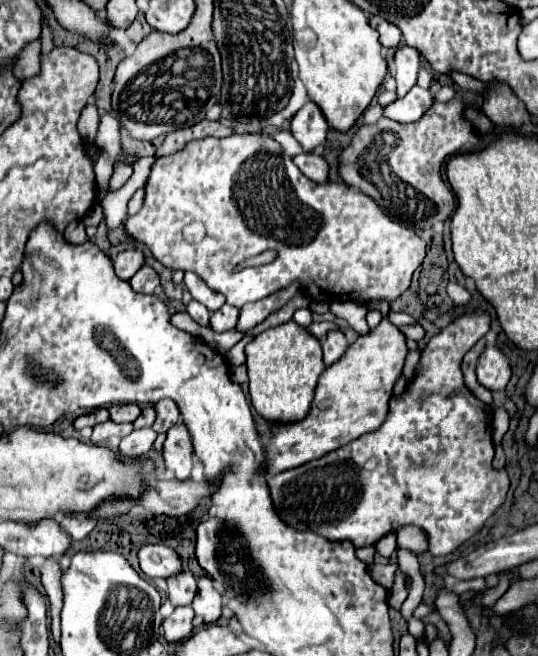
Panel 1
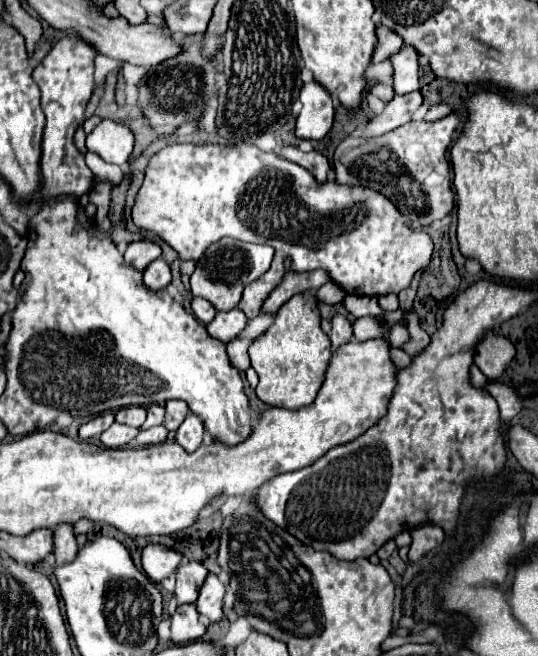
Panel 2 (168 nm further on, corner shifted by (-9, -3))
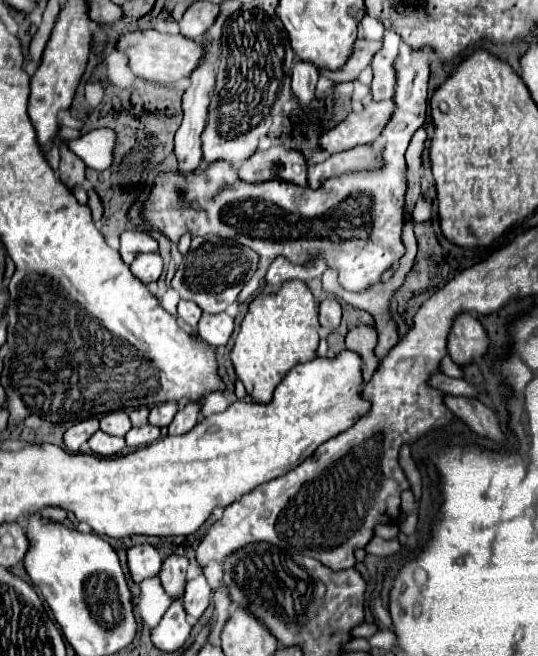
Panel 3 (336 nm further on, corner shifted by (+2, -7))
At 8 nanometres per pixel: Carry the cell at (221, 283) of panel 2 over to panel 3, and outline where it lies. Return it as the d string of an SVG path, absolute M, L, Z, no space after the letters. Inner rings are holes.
M213 234L197 236L193 238L189 252L183 256L183 262L171 280L171 288L177 290L183 300L197 302L203 312L219 314L237 300L243 284L257 270L257 260L259 256L251 248L237 244L235 240L219 238Z

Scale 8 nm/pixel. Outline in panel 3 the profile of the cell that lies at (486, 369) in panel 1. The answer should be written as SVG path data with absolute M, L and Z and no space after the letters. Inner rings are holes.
M461 312L451 326L449 332L449 356L455 364L467 364L477 356L483 356L489 346L487 332L477 322L477 318L469 312Z

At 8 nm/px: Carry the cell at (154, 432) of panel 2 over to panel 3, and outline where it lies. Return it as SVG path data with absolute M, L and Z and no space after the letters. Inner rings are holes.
M145 424L145 426L139 426L139 428L131 428L125 436L127 440L127 446L131 448L139 448L139 446L147 446L151 442L155 442L159 438L161 430L157 426L151 426L151 424Z

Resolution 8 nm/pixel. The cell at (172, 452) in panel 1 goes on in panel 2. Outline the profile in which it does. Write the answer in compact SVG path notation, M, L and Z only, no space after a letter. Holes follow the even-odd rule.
M192 412L186 416L186 420L180 424L180 428L176 430L176 442L186 450L186 452L194 452L200 444L202 444L202 434L204 434L204 426L202 420L196 418Z

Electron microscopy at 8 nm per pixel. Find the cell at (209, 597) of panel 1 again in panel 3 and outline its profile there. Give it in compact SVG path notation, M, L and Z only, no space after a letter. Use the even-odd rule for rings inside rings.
M199 574L193 580L189 580L185 584L185 592L183 592L183 608L185 608L185 612L193 620L201 618L201 614L205 612L205 608L211 602L211 594L213 592L211 592L211 588L209 588L209 584L207 584L203 574Z

